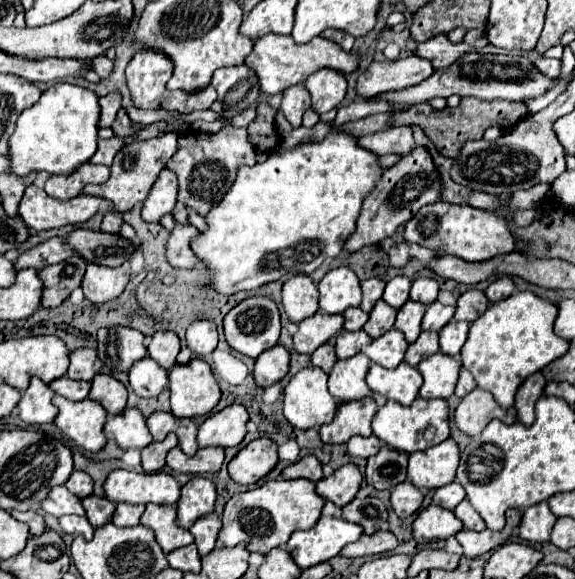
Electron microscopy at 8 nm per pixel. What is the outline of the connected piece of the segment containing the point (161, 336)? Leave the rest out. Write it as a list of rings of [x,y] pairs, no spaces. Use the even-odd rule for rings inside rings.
[[[157,331],[151,337],[151,343],[147,347],[147,353],[151,359],[155,359],[161,367],[171,369],[175,365],[175,357],[181,349],[179,337],[173,331]]]

